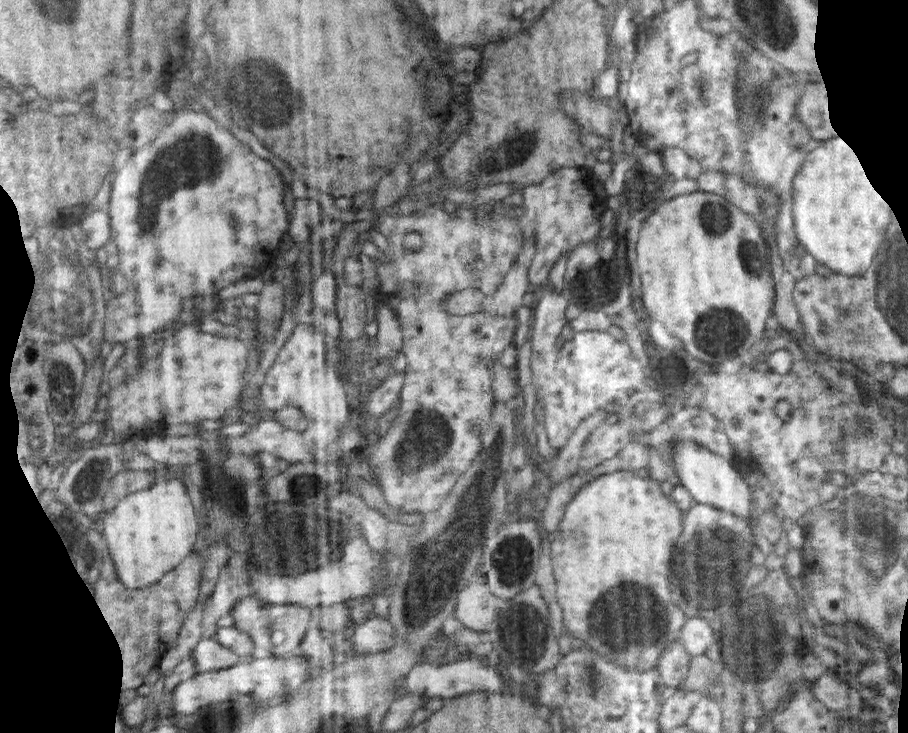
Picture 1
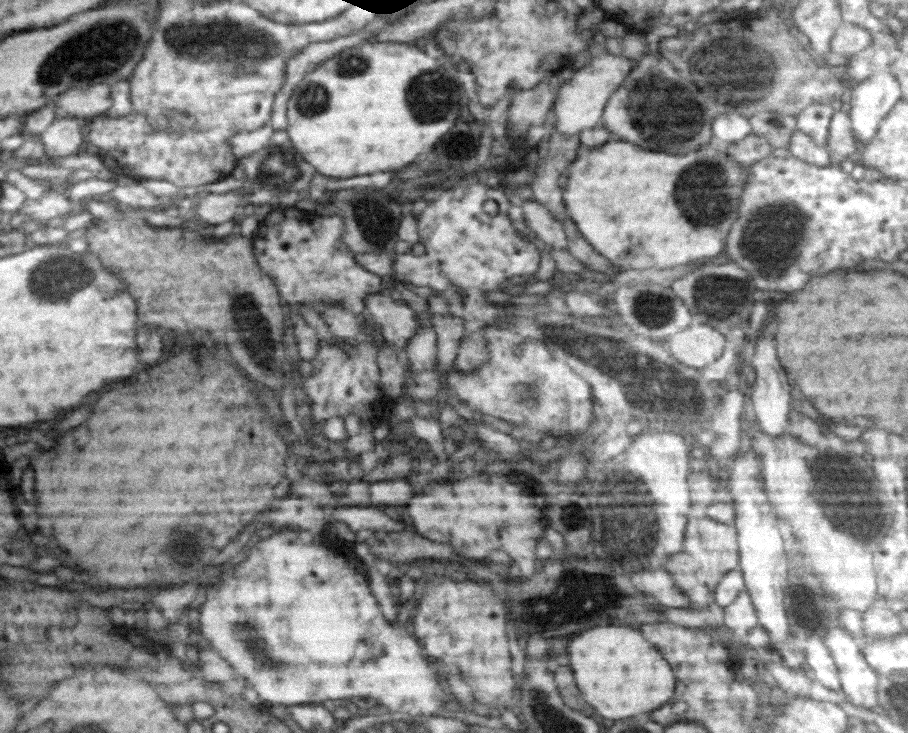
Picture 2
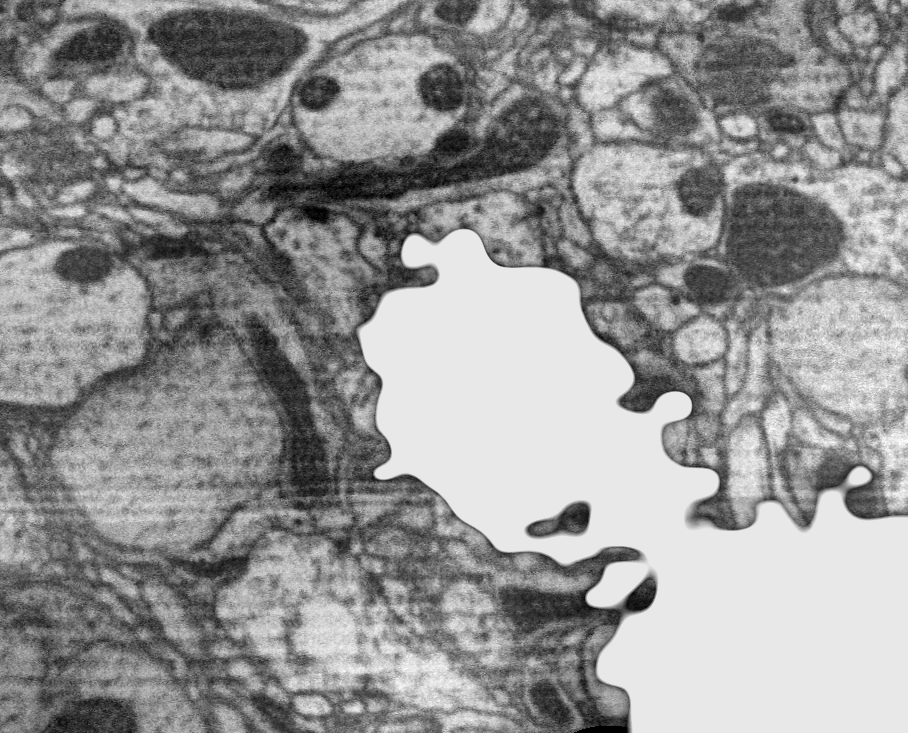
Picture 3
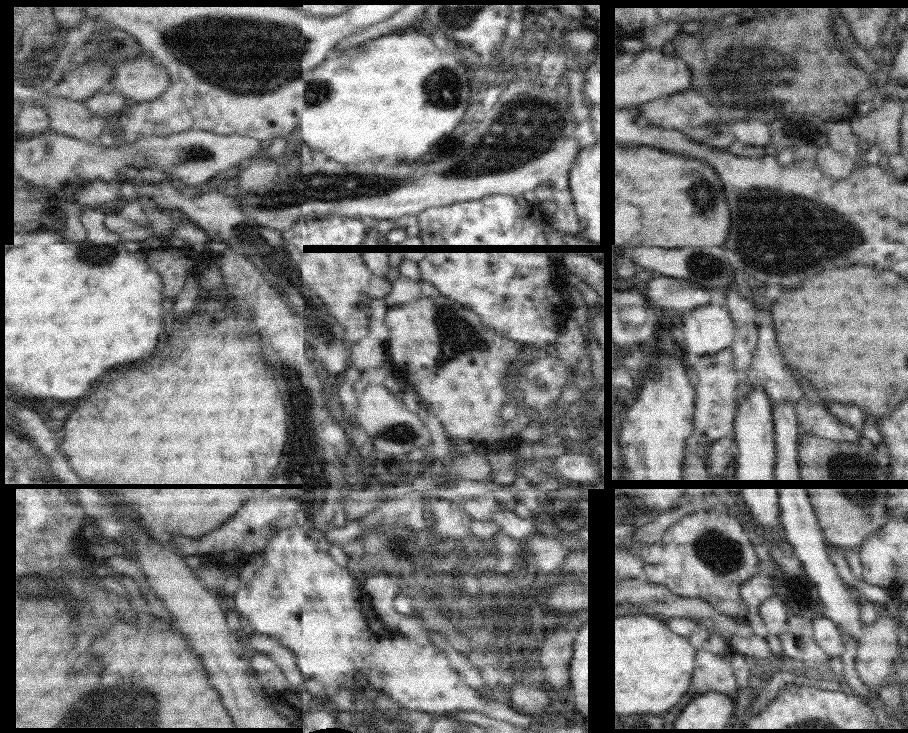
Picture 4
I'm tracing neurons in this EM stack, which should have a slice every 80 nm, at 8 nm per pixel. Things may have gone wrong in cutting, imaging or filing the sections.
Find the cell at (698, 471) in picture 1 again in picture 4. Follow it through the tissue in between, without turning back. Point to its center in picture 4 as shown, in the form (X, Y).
(632, 79)

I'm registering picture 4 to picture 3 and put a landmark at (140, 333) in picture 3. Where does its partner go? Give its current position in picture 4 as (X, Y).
(144, 328)

